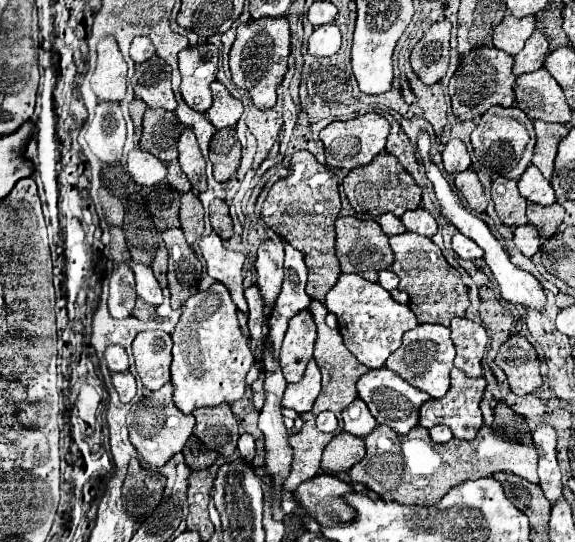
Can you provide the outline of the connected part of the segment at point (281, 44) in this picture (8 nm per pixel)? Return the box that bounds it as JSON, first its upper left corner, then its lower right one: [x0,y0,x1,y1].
[229,17,291,109]

